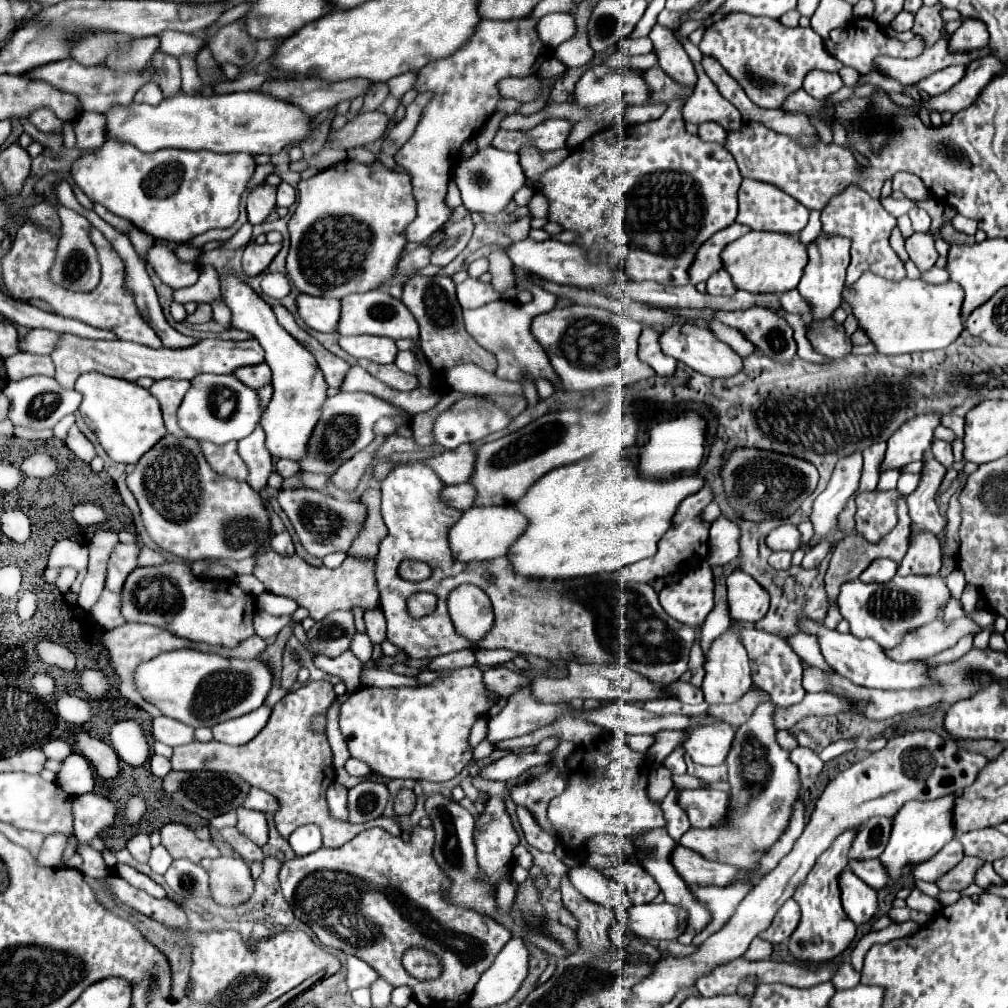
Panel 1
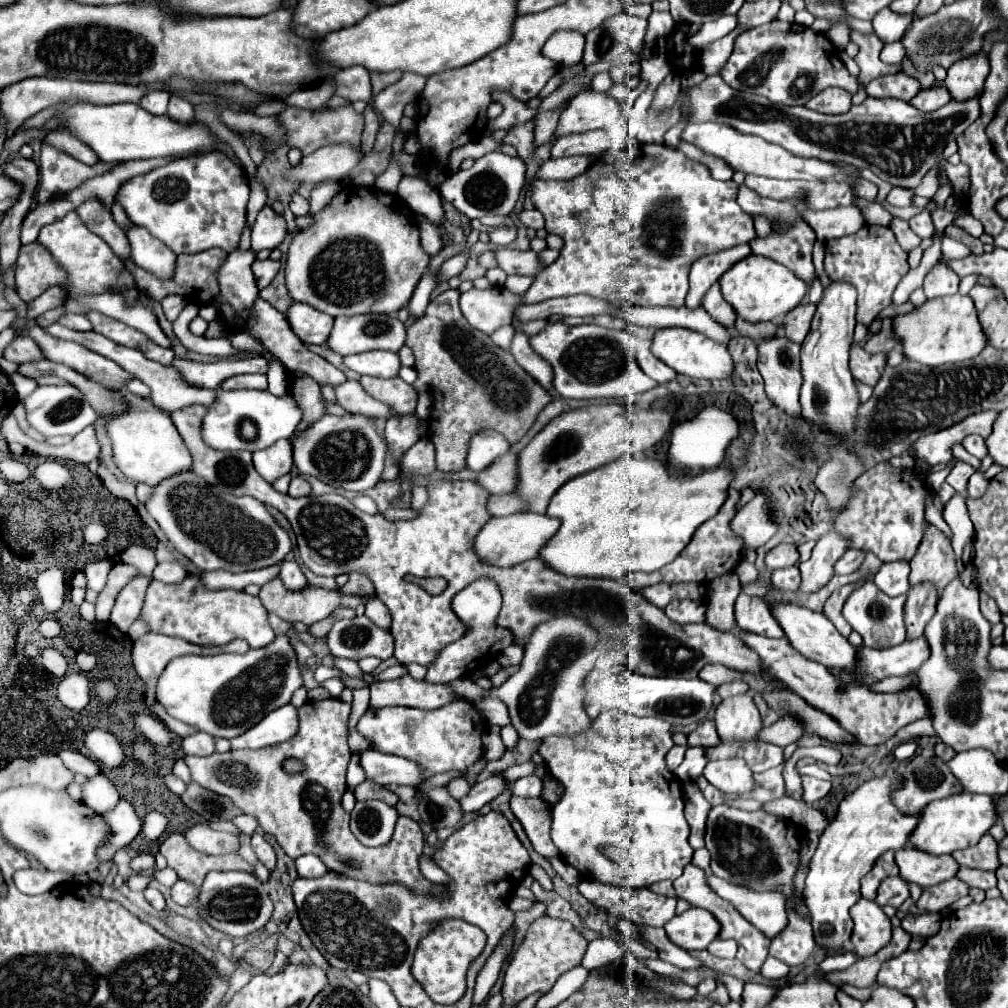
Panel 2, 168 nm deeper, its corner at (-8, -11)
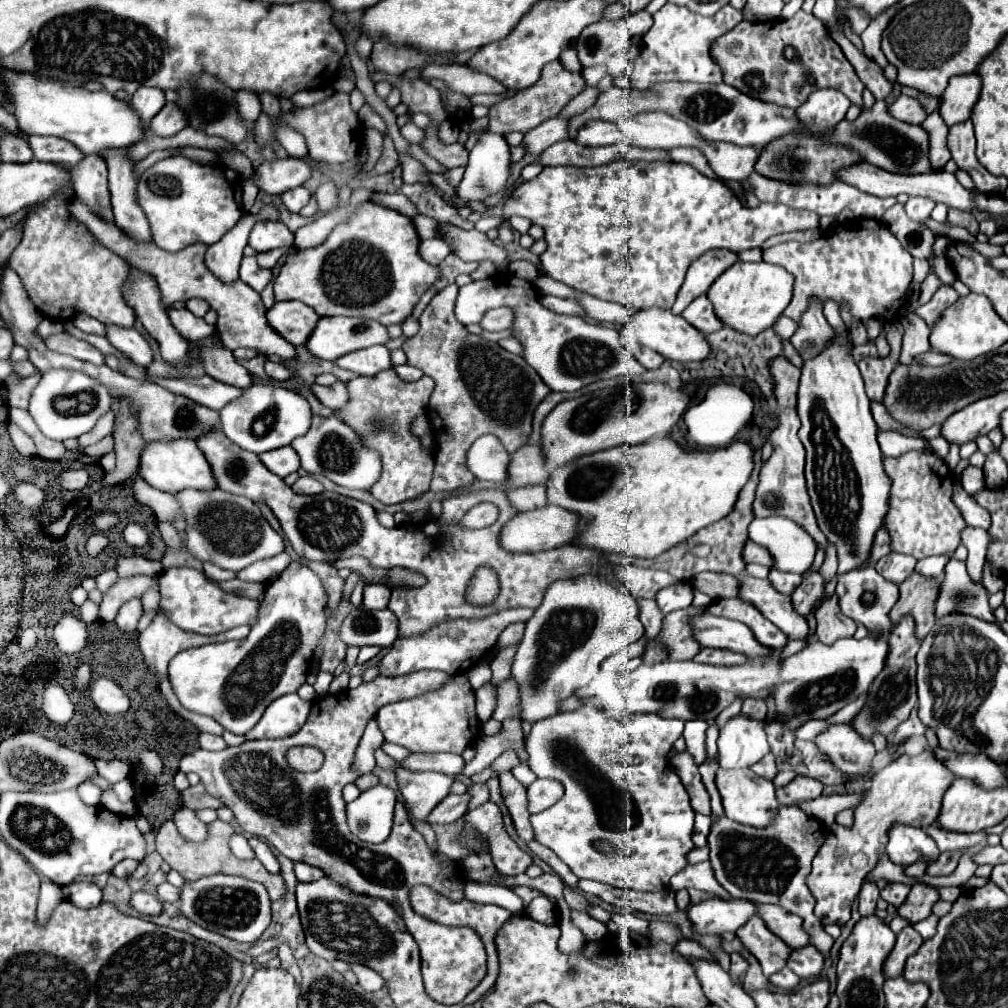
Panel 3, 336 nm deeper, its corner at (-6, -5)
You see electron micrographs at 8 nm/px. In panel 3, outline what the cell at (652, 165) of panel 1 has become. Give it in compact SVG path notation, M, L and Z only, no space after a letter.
M615 160L609 162L605 166L595 166L595 168L575 168L575 166L547 166L543 168L543 172L529 180L523 182L519 188L515 188L513 196L505 202L505 216L525 216L529 218L533 224L539 224L545 230L545 240L547 240L547 250L541 254L541 268L543 274L563 282L575 290L587 292L591 296L597 296L601 300L611 300L611 302L619 302L627 308L649 308L649 306L661 306L661 308L671 308L677 292L685 280L685 272L689 268L689 264L699 258L703 252L711 250L711 248L729 248L733 252L741 252L745 248L753 248L753 246L761 246L767 238L775 236L775 234L783 234L783 232L795 232L795 230L809 230L809 228L817 228L819 226L819 216L813 212L799 212L799 210L791 210L785 204L773 204L769 202L760 203L756 208L747 208L741 204L741 200L725 186L725 182L721 180L711 180L707 176L703 176L701 172L697 172L691 164L687 162L629 162L629 160Z

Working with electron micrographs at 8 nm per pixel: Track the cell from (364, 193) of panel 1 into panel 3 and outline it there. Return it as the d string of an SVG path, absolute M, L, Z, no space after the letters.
M363 202L357 208L357 212L349 218L347 224L337 224L333 228L333 232L329 234L329 238L323 244L319 244L315 248L305 248L305 250L297 248L295 252L287 254L287 260L285 260L279 276L275 278L275 300L299 300L299 302L305 302L307 306L315 308L317 314L321 314L321 316L363 316L363 318L373 318L373 320L377 320L377 322L381 322L385 326L389 326L389 324L401 324L411 314L413 306L417 304L419 296L427 290L427 286L431 286L439 278L439 270L433 268L431 264L427 264L419 256L417 248L419 248L419 234L415 230L411 218L407 218L407 216L403 216L403 214L399 214L399 212L391 210L391 208L385 208L385 206L379 206L379 204L373 204L373 202Z

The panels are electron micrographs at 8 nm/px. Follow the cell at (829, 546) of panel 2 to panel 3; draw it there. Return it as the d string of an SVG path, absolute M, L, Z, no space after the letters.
M809 568L803 574L803 582L791 594L795 610L799 614L807 616L813 606L819 606L819 596L821 596L823 588L825 588L825 578L821 576L821 570L811 570Z

